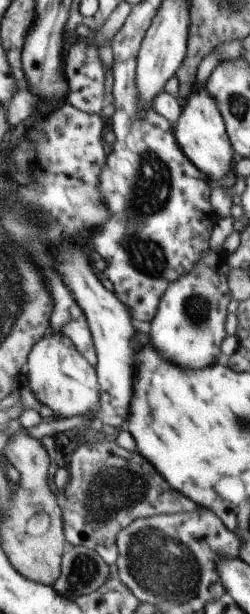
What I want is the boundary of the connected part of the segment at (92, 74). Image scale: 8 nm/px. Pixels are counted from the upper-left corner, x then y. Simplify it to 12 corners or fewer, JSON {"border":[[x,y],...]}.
{"border":[[97,45],[65,55],[67,103],[99,115],[103,75]]}

